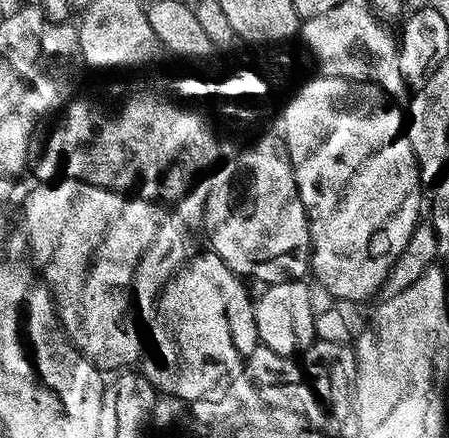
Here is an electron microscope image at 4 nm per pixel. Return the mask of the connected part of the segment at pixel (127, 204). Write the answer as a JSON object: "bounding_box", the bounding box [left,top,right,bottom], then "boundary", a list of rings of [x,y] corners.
{"bounding_box":[21,179,188,370],"boundary":[[[55,179],[50,183],[36,184],[36,189],[23,201],[23,226],[21,226],[21,229],[29,242],[30,260],[33,262],[39,276],[43,278],[43,282],[51,288],[51,294],[55,297],[55,307],[59,310],[59,320],[63,322],[63,329],[66,330],[72,343],[74,343],[99,370],[126,370],[128,367],[134,366],[131,364],[133,364],[135,360],[138,362],[140,358],[144,356],[145,338],[148,336],[149,326],[156,320],[157,302],[159,300],[159,294],[163,291],[163,286],[183,268],[185,262],[188,260],[188,230],[185,228],[183,222],[179,220],[178,216],[176,216],[166,204],[158,201],[147,201],[144,197],[138,195],[128,195],[126,193],[118,193],[112,189],[106,189],[105,187],[97,187],[93,183],[73,181],[70,179],[59,180],[60,179]]]}

